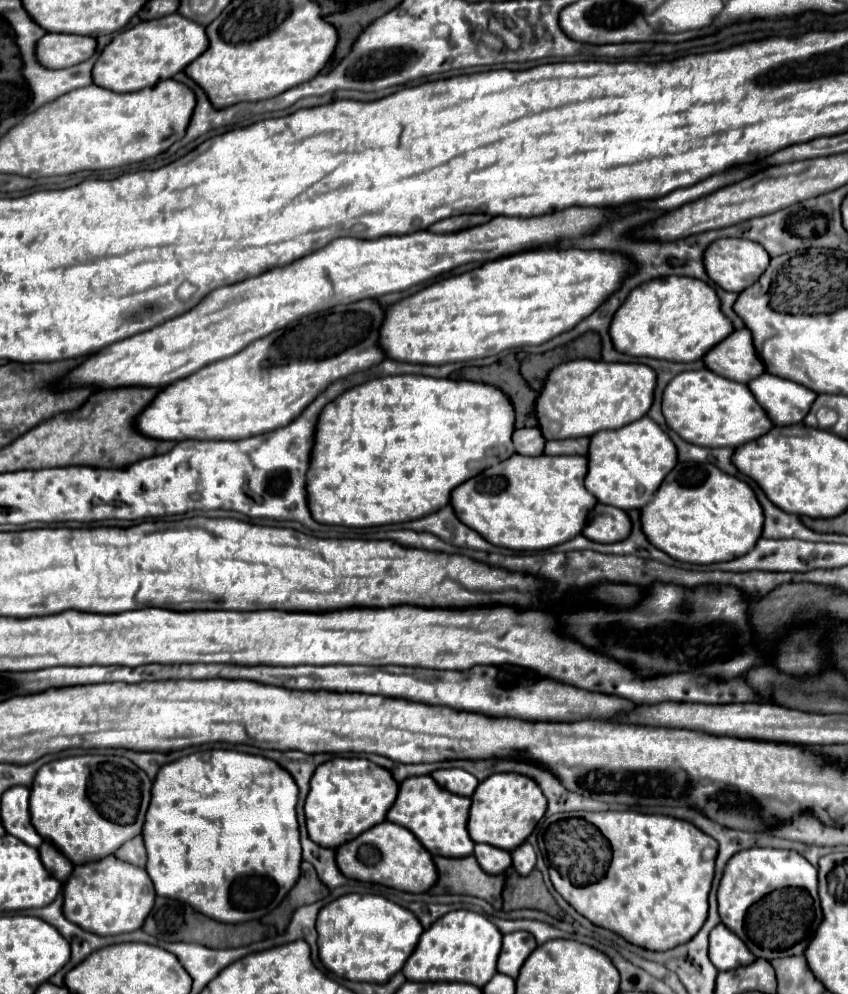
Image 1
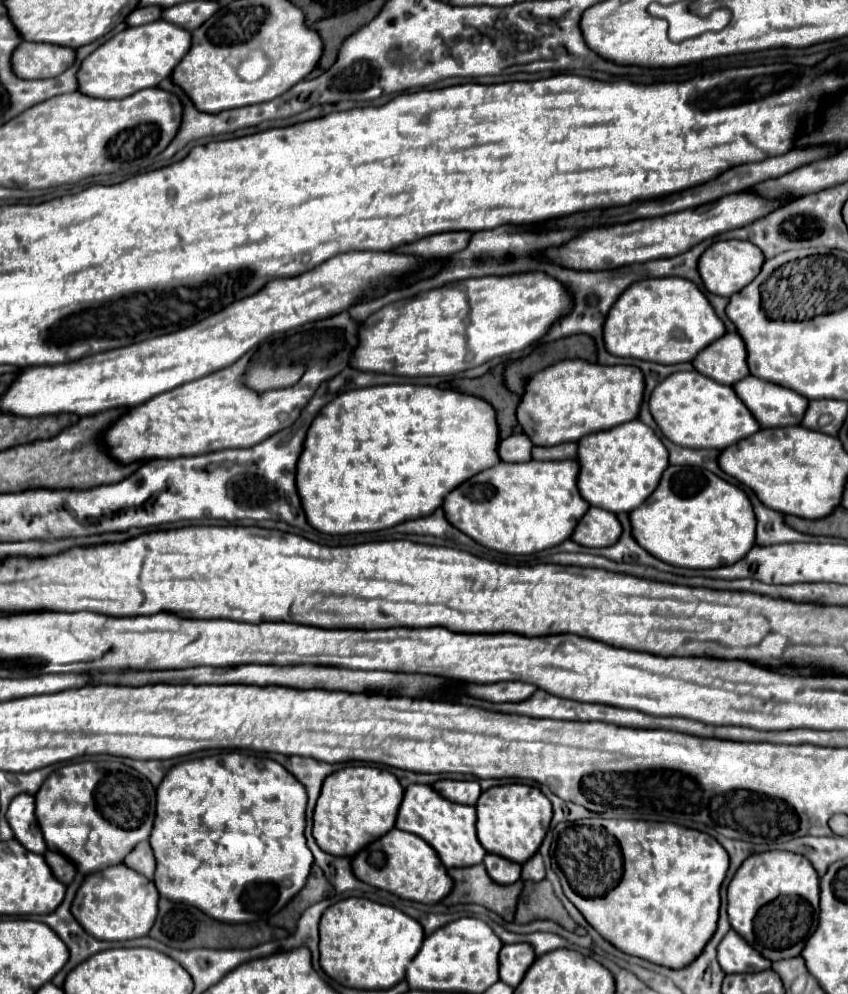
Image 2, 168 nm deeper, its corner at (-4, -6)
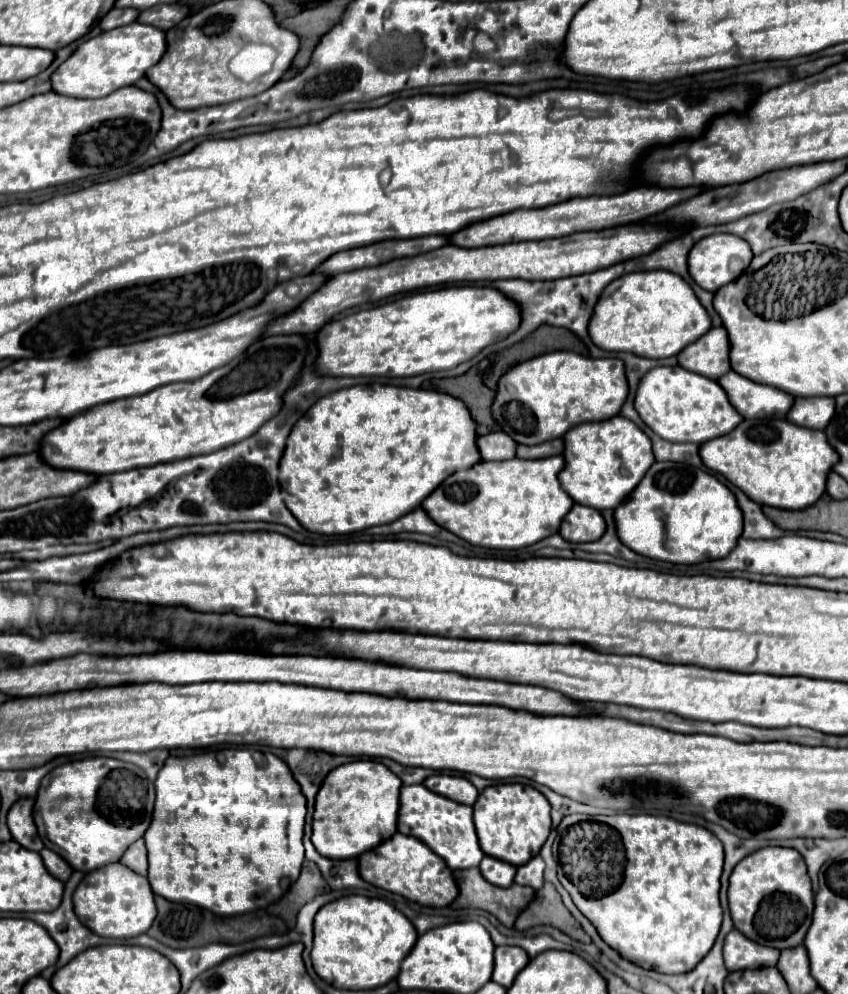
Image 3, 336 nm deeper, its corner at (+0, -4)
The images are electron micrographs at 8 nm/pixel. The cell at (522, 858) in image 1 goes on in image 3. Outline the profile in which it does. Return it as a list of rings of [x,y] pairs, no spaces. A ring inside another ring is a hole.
[[[534,856],[530,862],[518,866],[514,882],[538,890],[544,884],[544,860],[540,856]]]

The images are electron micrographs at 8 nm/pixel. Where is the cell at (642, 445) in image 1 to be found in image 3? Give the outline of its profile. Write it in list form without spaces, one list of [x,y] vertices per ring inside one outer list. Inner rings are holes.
[[[624,416],[580,424],[564,434],[564,444],[566,466],[558,476],[560,484],[574,502],[588,504],[596,510],[616,508],[624,502],[654,464],[650,438]]]

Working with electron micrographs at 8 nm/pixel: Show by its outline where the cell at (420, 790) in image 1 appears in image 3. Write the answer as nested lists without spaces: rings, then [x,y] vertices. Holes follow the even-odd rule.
[[[422,784],[402,786],[400,790],[400,812],[398,812],[398,832],[408,836],[418,836],[432,852],[436,852],[452,870],[478,866],[484,852],[478,846],[472,806],[456,804],[444,796],[436,796]]]

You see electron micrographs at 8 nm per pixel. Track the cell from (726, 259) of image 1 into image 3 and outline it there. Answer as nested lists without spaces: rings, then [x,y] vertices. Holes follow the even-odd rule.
[[[712,234],[694,244],[694,248],[688,254],[688,268],[690,268],[690,276],[700,288],[716,292],[724,284],[730,284],[732,280],[736,280],[748,268],[752,258],[754,254],[746,240],[740,240],[738,236],[732,236],[732,234]]]

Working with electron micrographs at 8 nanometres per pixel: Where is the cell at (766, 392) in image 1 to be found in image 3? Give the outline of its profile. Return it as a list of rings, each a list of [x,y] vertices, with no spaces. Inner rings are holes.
[[[736,372],[724,374],[718,384],[728,392],[732,406],[736,406],[736,410],[748,420],[786,418],[794,404],[794,398],[788,392],[752,382]]]

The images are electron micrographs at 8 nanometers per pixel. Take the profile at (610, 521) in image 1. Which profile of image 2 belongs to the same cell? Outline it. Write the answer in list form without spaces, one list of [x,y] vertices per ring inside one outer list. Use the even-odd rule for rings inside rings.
[[[588,508],[584,518],[576,524],[576,530],[572,532],[572,540],[588,546],[588,548],[604,548],[612,546],[622,534],[622,526],[614,514],[608,514],[608,510],[600,508]]]

